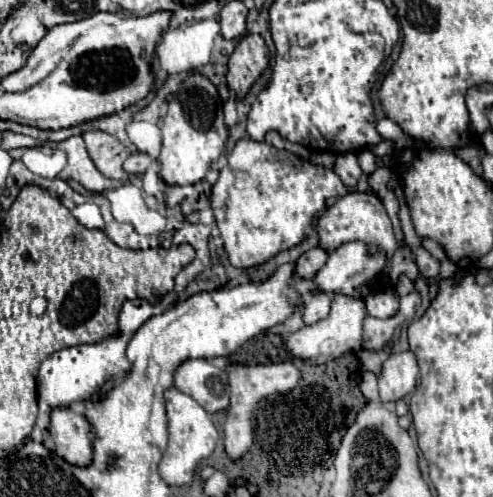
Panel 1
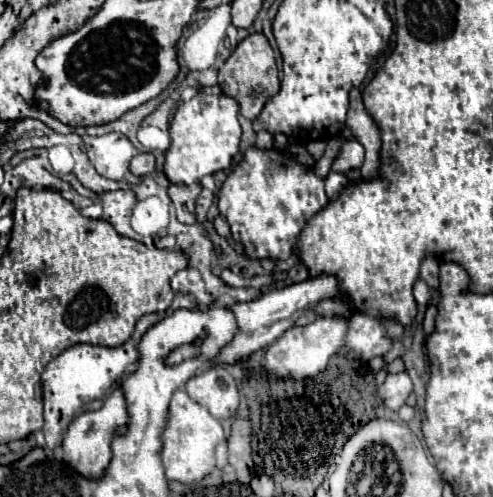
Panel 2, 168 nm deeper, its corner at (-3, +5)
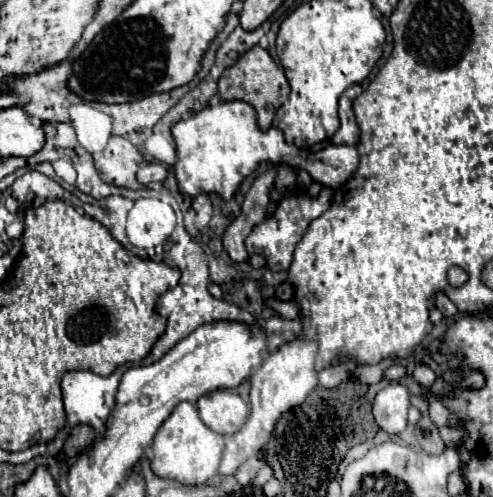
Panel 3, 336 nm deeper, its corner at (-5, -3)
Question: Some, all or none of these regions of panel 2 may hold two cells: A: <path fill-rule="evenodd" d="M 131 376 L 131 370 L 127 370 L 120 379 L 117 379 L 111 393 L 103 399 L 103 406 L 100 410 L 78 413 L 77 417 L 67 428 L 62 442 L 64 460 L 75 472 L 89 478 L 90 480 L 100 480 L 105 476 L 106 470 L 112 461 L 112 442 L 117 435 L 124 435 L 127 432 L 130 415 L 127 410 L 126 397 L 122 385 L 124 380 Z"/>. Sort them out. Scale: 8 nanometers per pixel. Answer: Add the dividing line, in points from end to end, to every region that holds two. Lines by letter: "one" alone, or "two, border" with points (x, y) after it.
A: one

